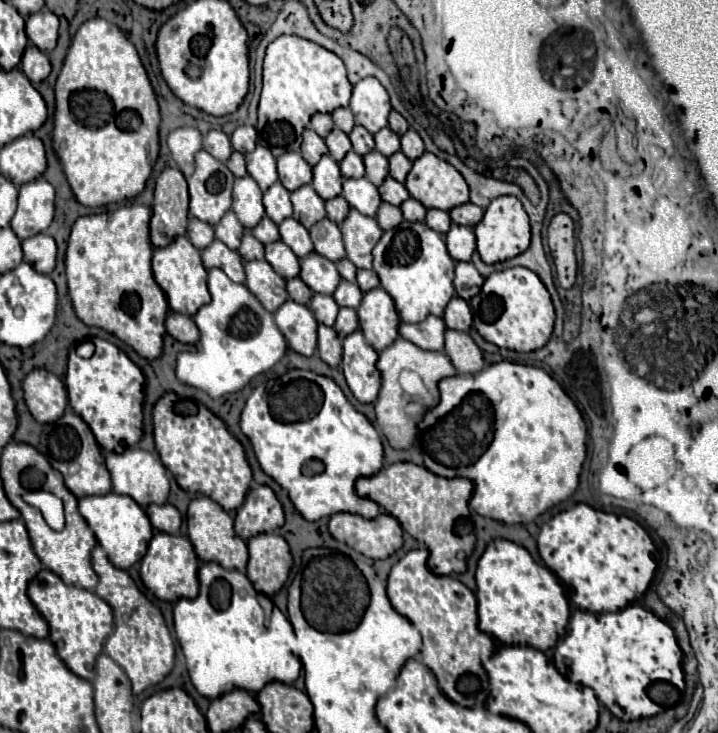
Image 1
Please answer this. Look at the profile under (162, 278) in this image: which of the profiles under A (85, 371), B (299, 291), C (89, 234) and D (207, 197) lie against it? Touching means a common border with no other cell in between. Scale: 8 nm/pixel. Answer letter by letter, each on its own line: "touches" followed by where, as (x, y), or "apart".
A: apart
B: apart
C: touches (157, 282)
D: apart

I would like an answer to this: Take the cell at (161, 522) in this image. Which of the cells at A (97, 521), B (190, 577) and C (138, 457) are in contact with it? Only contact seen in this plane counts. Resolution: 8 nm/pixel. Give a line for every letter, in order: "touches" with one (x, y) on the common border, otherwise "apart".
A: touches (149, 519)
B: touches (166, 533)
C: touches (156, 503)

